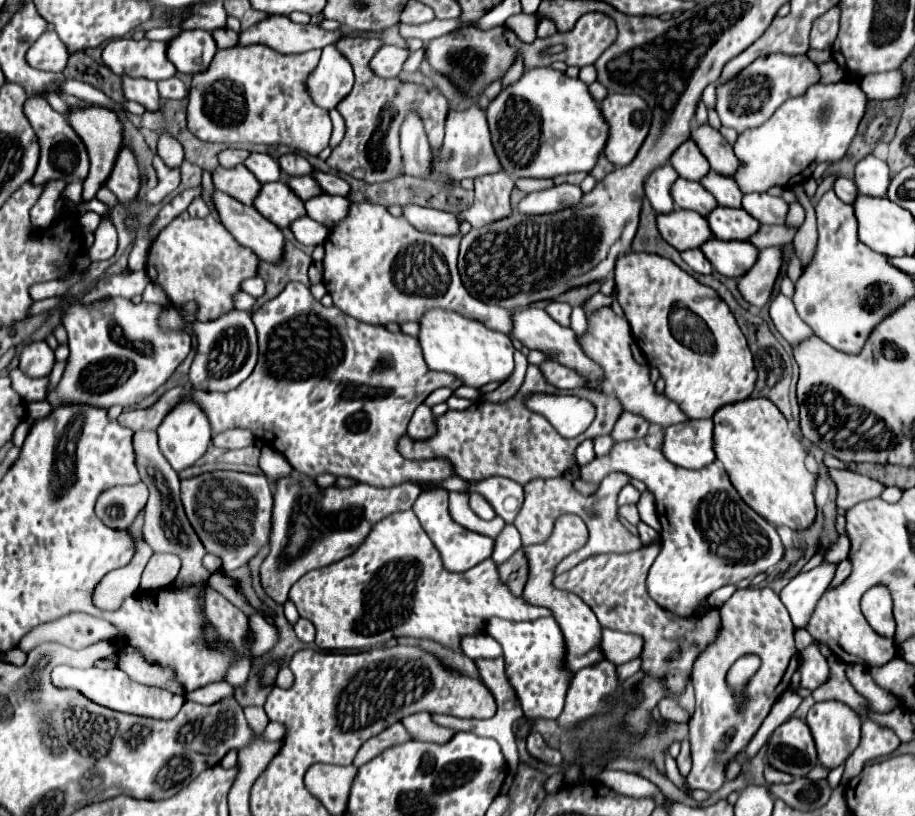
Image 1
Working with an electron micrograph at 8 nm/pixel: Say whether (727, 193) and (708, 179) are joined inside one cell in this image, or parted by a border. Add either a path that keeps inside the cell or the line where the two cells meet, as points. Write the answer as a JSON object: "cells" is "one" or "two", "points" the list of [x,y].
{"cells":"one","points":[[718,185]]}

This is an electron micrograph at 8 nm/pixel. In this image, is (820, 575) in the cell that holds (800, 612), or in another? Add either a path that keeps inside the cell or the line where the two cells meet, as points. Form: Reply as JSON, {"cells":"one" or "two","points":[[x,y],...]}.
{"cells":"one","points":[[817,585]]}

